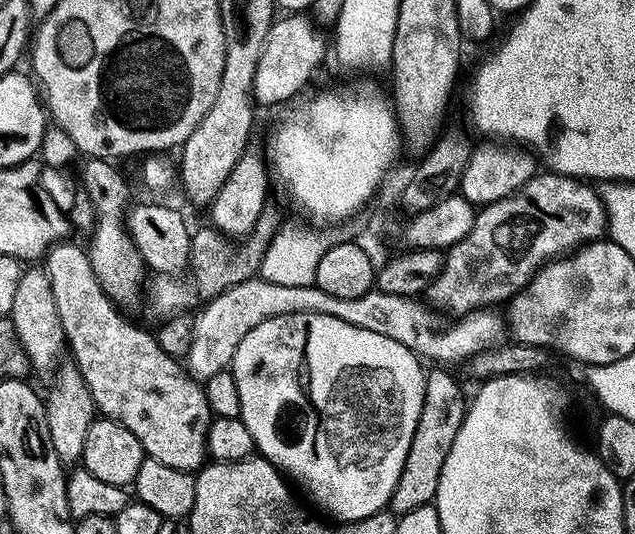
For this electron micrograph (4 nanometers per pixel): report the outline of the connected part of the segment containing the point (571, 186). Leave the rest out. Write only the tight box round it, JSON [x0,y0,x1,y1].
[425,174,608,318]

